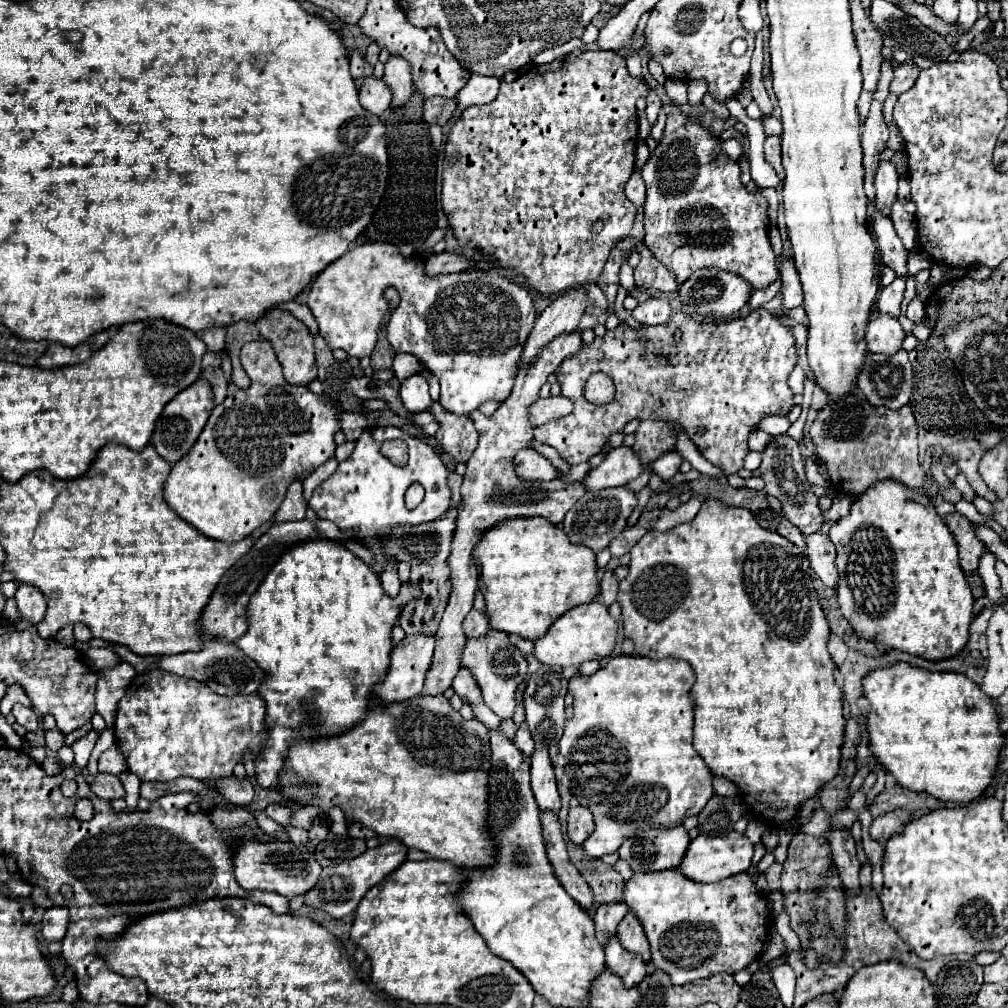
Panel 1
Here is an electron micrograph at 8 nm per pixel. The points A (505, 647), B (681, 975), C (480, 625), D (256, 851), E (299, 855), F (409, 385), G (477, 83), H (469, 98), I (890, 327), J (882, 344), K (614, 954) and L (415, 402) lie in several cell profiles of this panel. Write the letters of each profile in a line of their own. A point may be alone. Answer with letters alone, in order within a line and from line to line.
A
B
C
D E
F L
G H
I J
K

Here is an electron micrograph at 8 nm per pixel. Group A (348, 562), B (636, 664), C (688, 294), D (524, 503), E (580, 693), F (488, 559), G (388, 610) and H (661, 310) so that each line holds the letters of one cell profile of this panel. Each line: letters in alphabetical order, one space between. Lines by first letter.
A G
B E
C
D
F
H

